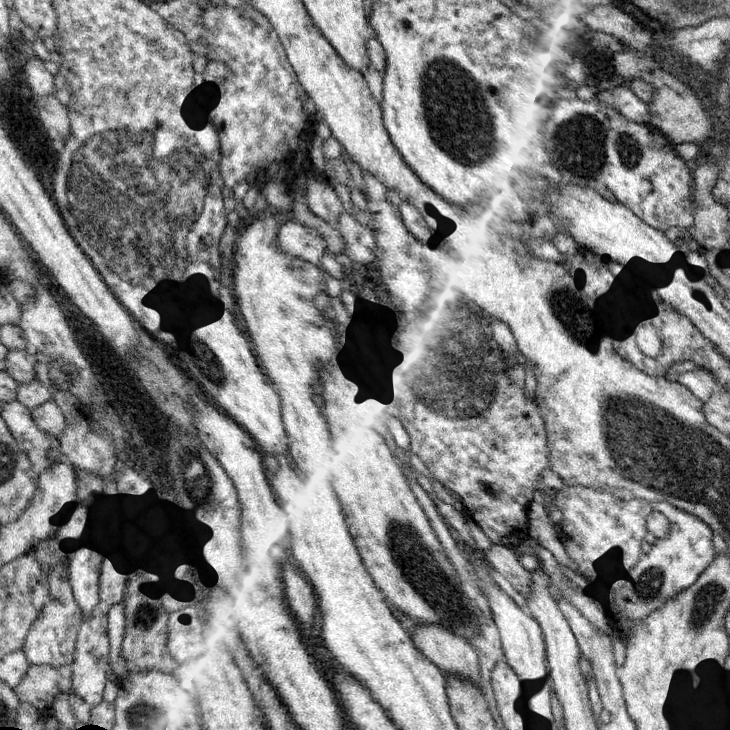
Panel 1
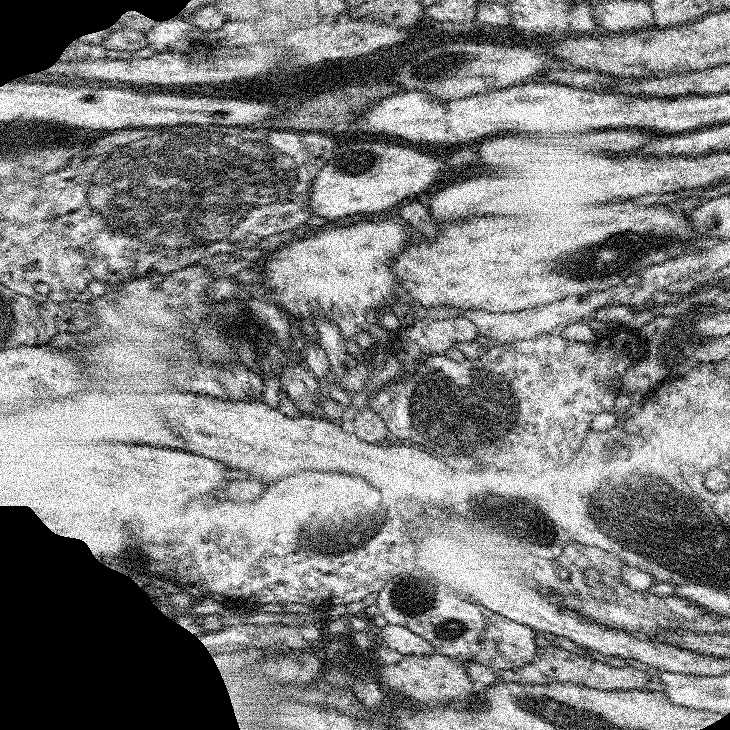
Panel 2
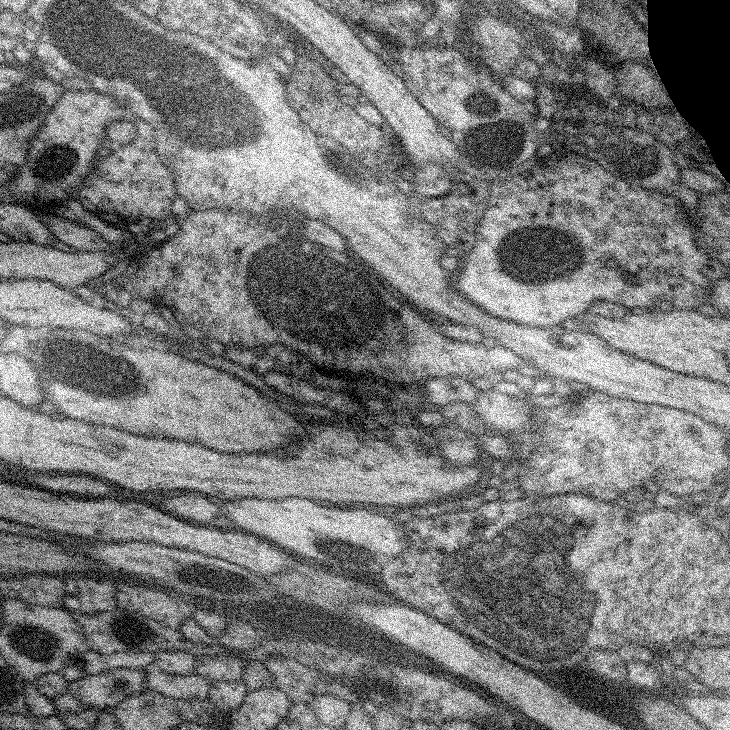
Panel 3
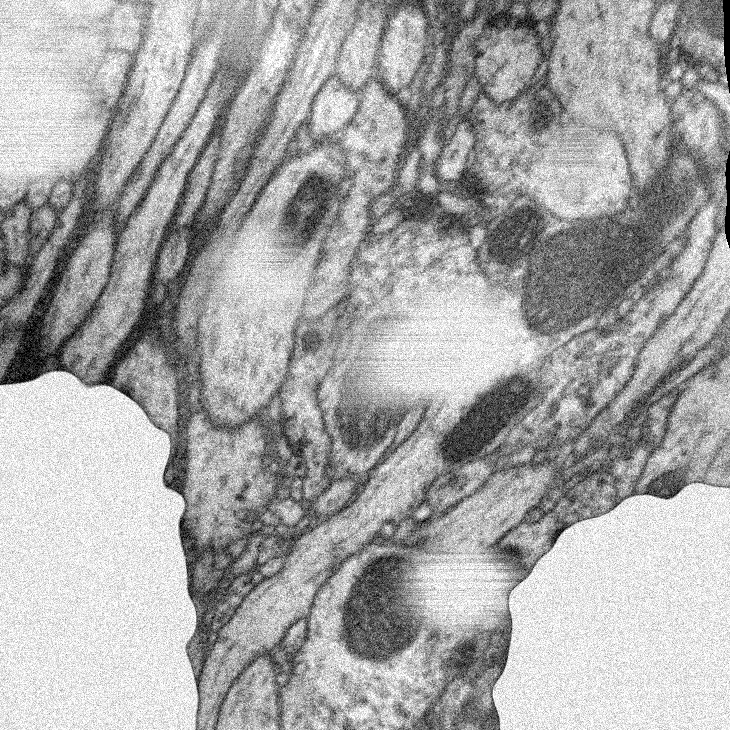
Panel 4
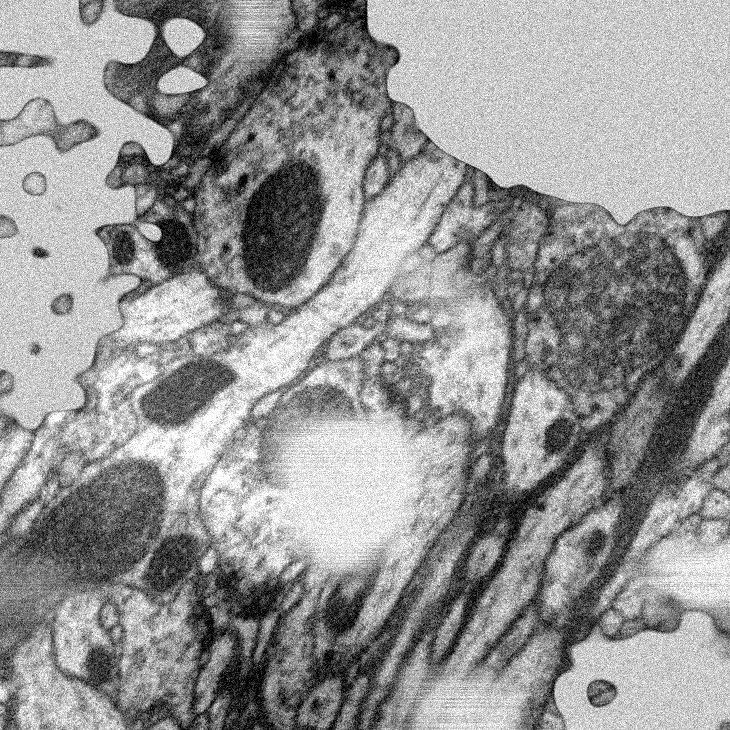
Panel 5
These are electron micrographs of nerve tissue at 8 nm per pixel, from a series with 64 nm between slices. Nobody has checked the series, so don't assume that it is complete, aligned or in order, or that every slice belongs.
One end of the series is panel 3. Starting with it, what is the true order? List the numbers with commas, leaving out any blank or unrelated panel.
3, 1, 2, 5, 4

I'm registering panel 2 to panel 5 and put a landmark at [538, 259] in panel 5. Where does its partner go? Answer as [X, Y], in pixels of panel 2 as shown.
[175, 267]

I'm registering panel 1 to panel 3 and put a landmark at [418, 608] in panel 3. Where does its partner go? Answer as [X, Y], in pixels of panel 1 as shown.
[134, 320]

